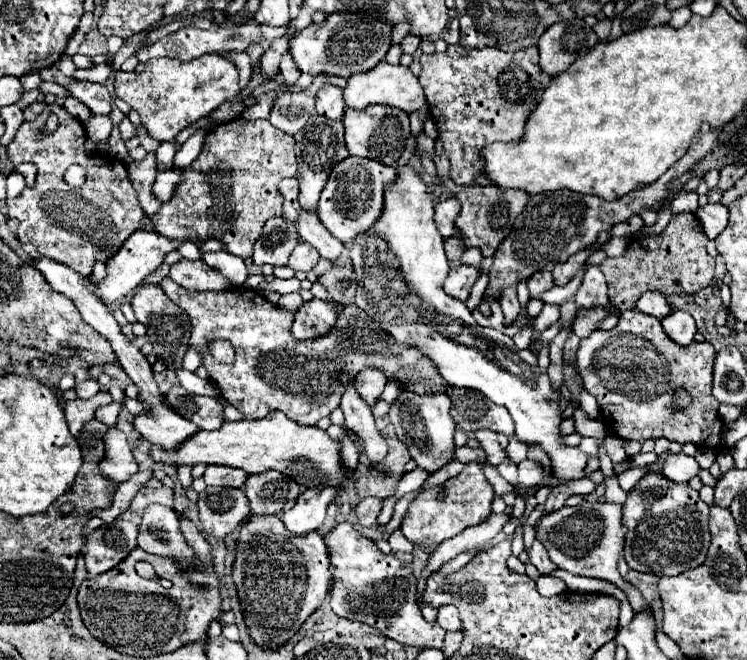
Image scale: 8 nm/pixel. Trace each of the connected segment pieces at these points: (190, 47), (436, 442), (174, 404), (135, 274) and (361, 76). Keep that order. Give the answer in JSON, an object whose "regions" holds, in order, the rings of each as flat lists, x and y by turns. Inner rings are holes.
{"regions":[[[256,21,244,23,244,25,240,25,238,29,232,29,232,31,226,29,226,27,222,27,222,29,206,29,206,31,196,29,196,27,184,27,184,29,176,31,176,33,166,35,164,39,156,41,154,45,142,49,140,53,136,53,136,57,143,64,148,63,154,57,178,57,182,61,190,61,190,59,194,59,198,55,214,53,214,51,232,51,232,49,234,51,244,51,252,41,260,41,260,29,258,29]],[[406,391,406,399,396,399,390,407,390,423,396,427,398,439,408,447,418,467,434,473,454,459,454,419,450,419,450,397,446,393,416,395]],[[174,385,164,395,164,401,172,411,192,421,198,429,218,429,224,423,222,405,216,397,194,395,188,393,182,385]],[[142,229,132,233,124,241,124,245,106,261,106,273,108,275,94,285,98,297,104,303,112,303,120,297,126,297,128,293,132,293,146,279,148,273,152,273,164,261,164,255,174,251,174,249,178,249,178,243,170,241,168,237,164,237,160,233,148,233,148,231,142,231]],[[380,61,374,69,364,73,354,73,346,81,348,85,344,87,344,101,346,101,346,107,352,107,356,111,366,109,370,105,388,105,388,107,398,107,406,113,412,113,426,107,426,97,418,77,414,77,410,67,404,67,404,65,388,65,386,61]]]}

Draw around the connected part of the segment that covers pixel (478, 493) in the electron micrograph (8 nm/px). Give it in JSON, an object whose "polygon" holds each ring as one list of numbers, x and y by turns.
{"polygon":[[470,461,470,463,466,463,464,471,458,477,448,479,438,487,422,489,412,499,406,515,402,517,400,531,416,547,434,551,442,541,462,533,466,527,486,521,488,515,492,513,492,509,490,509,492,499,494,499,494,489,482,471,482,465,476,461]]}

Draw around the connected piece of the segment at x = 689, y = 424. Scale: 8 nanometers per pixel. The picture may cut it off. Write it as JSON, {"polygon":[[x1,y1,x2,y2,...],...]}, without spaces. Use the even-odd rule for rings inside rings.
{"polygon":[[636,309,624,311,620,315,620,321,614,329,610,331,592,331,590,337,582,339,578,353,576,353,576,369,578,375,582,377,584,389,592,393,600,405,600,413,606,421,606,425,620,435,622,439,628,441,638,441,642,443,644,439,658,439,666,437,670,441,692,441,698,447,717,447,717,453,721,453,727,447,722,441,722,429,724,423,718,417,718,401,712,397,712,367,714,367,716,351,714,347,704,341,696,343,692,341,690,345,682,347,674,343,660,325,660,319,654,319,652,315,644,315],[684,387,692,395,692,405,688,409,678,409,672,403,672,393,674,389]]}

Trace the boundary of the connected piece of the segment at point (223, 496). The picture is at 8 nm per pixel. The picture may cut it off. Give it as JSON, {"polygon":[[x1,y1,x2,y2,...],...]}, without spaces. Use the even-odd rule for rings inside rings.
{"polygon":[[206,487,198,499,198,511,204,531,208,535,224,539,246,523,250,505,242,489]]}

